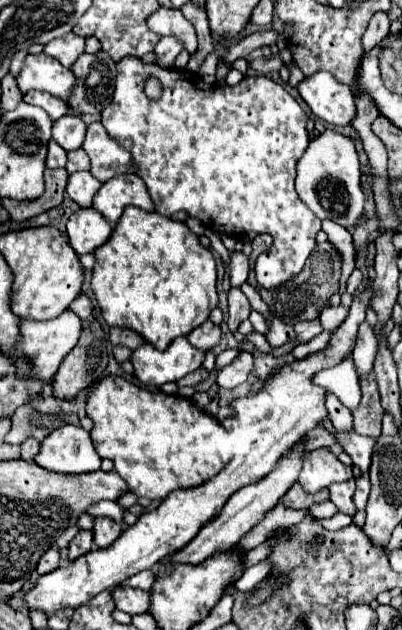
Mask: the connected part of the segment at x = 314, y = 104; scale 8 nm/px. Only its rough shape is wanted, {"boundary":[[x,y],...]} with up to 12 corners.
{"boundary":[[329,72],[299,84],[311,112],[333,126],[353,122],[349,86]]}

